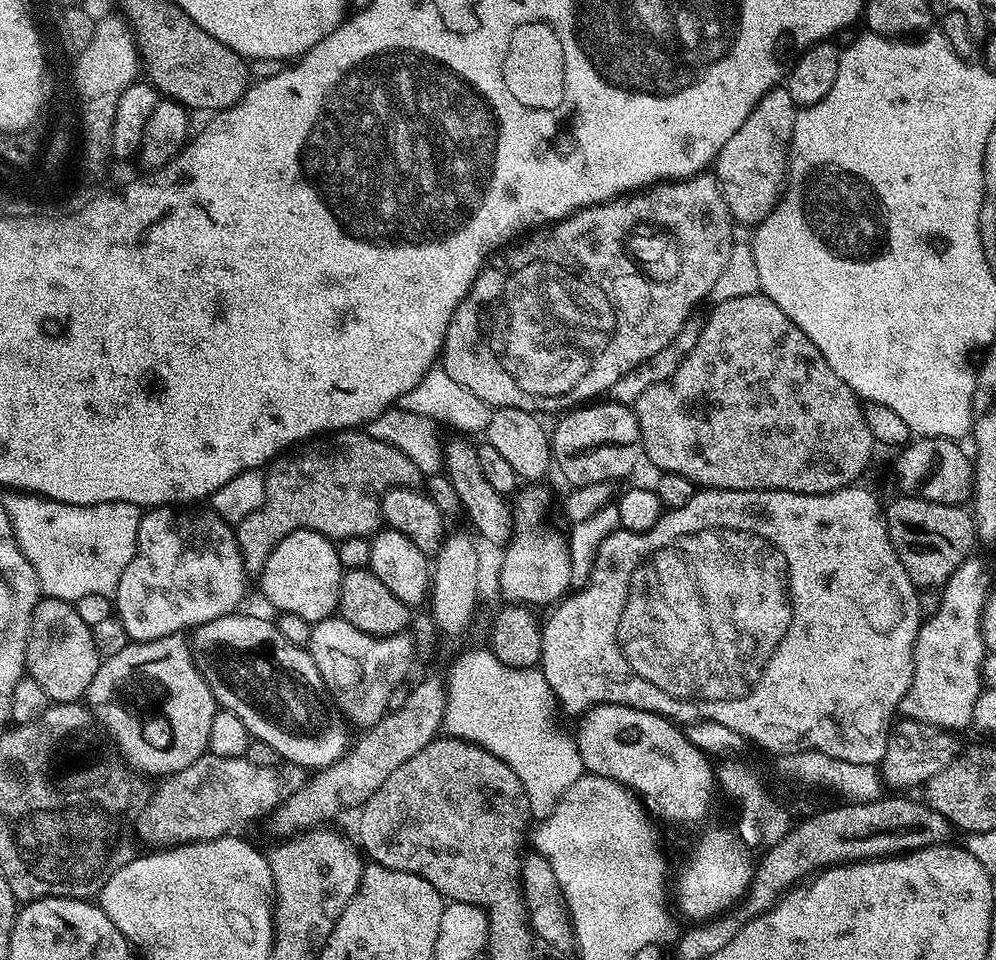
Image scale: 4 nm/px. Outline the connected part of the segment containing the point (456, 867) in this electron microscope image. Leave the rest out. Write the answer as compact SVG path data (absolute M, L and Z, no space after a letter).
M447 734L431 740L410 762L402 762L402 766L378 786L358 814L358 844L371 863L418 874L441 894L447 893L452 884L452 900L479 904L485 910L492 904L496 904L496 908L516 904L520 892L520 862L526 848L524 835L530 825L528 795L522 782L518 782L518 774L480 745Z

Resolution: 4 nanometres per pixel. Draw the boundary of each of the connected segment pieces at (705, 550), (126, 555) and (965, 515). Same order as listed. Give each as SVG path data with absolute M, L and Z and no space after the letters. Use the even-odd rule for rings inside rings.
M712 524L712 528L696 528L696 532L680 532L680 536L672 536L672 540L664 540L660 548L644 552L644 556L632 564L628 584L624 584L624 604L620 604L616 628L612 628L612 644L616 644L616 656L624 660L628 676L652 684L652 688L664 692L672 704L736 704L736 700L748 700L756 688L764 688L764 672L768 672L768 664L776 660L776 652L784 648L784 640L788 640L792 628L796 628L796 584L792 584L792 556L788 556L788 548L780 548L772 536L764 536L764 532L756 532L756 528Z
M9 491L2 507L12 523L22 554L38 574L44 596L75 602L86 594L115 597L122 570L134 558L138 542L141 509L126 502L101 504L67 504Z
M897 495L897 500L886 504L884 521L888 527L888 537L906 570L906 574L912 579L917 589L939 589L962 566L964 560L973 555L972 547L978 544L976 524L972 520L971 511L959 504L943 504L942 502L930 502L917 496Z

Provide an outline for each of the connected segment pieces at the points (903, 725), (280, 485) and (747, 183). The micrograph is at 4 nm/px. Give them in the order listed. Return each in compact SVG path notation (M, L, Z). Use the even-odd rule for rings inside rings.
M900 718L893 723L892 731L888 733L888 749L882 761L882 779L885 785L896 790L916 788L927 784L938 770L946 770L950 762L960 755L962 744L956 741L957 733L951 728L939 728L926 722Z
M337 430L305 443L296 450L301 452L293 451L291 454L281 455L267 465L264 477L266 498L262 506L246 514L246 518L242 518L242 522L234 528L245 573L263 572L268 555L276 549L278 542L303 528L311 528L333 542L355 536L371 537L382 528L381 494L390 488L411 488L421 483L422 475L418 466L402 450L386 442L376 441L371 431L360 431L364 430Z
M785 85L763 95L737 133L722 146L714 161L714 175L723 190L728 210L737 223L760 223L780 198L786 180L789 142L798 107ZM716 168L716 169L715 169Z

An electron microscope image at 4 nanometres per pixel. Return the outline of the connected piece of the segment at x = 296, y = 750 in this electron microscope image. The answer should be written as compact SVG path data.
M240 615L211 620L201 624L194 632L194 655L217 705L238 714L238 718L246 722L246 730L253 738L270 742L270 746L278 750L281 761L296 764L305 770L319 770L338 762L338 758L342 758L350 747L350 724L324 684L322 674L318 674L318 666L314 666L312 655L307 648L299 648L286 642L271 619Z

